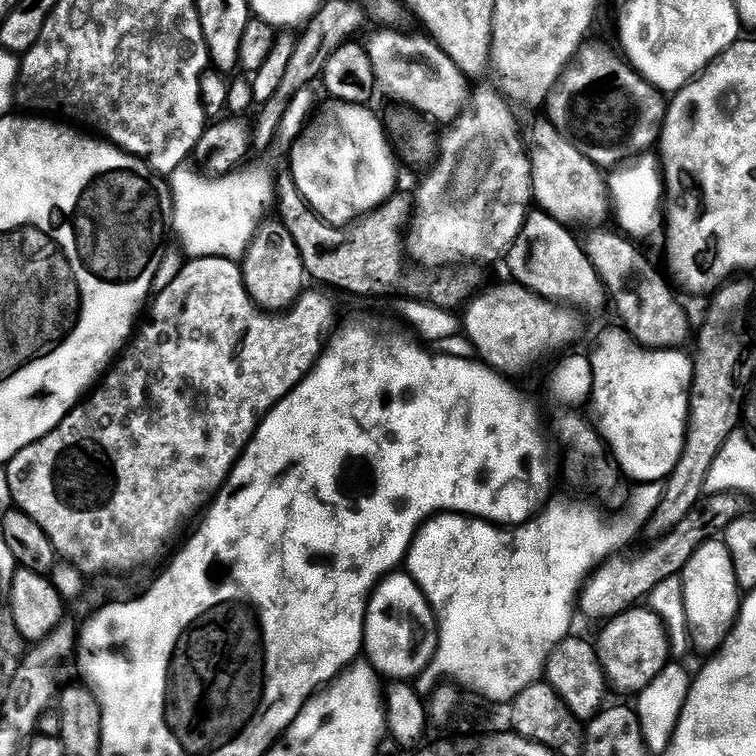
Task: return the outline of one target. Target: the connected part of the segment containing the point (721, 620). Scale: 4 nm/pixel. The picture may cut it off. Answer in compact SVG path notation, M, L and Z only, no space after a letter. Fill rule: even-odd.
M723 539L707 540L705 544L698 546L698 550L694 550L694 558L686 562L682 579L691 647L700 652L708 652L707 654L715 653L732 633L742 603L742 589L736 581L734 562Z

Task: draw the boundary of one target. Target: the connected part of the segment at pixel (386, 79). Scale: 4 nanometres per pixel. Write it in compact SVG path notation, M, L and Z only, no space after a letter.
M380 30L376 33L377 36L373 38L372 41L366 44L366 49L369 54L370 62L373 64L373 73L376 76L377 85L382 89L385 88L386 91L389 92L390 95L394 96L400 103L400 105L405 106L407 109L413 110L415 113L418 113L421 117L427 118L429 121L437 120L440 124L452 124L455 125L457 121L461 119L460 115L464 112L464 107L469 107L470 97L473 95L472 88L470 85L469 77L466 77L462 74L462 70L458 70L458 66L454 66L454 62L450 62L450 58L445 52L442 51L438 45L436 45L436 41L431 38L425 38L423 35L420 36L402 36L400 34L401 31L398 30Z

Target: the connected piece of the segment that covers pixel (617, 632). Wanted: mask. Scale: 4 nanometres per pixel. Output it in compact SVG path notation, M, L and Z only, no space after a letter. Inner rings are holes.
M633 606L621 616L607 621L600 632L600 641L595 641L596 653L600 655L600 665L613 689L620 692L643 692L660 671L670 663L669 632L663 621L648 606Z

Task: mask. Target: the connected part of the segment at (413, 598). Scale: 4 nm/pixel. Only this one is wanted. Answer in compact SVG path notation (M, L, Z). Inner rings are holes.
M396 570L384 577L368 597L368 612L364 616L364 646L367 663L376 669L381 677L392 682L408 682L425 671L435 658L439 646L439 634L436 626L436 613L428 605L424 592L416 585L413 577Z

